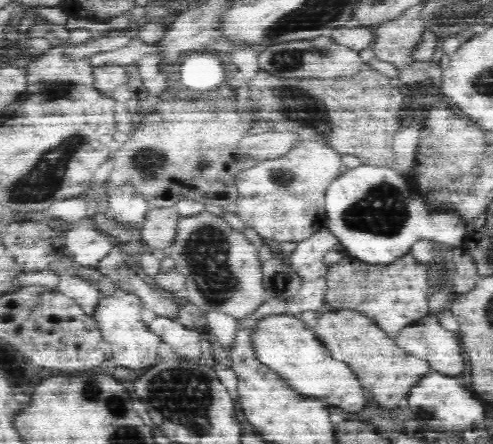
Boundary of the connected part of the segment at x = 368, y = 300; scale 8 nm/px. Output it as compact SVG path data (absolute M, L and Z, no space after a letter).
M411 254L389 265L370 265L345 255L338 263L331 265L330 273L327 275L327 308L361 314L374 322L382 332L386 332L388 338L395 339L401 328L427 315L428 299L432 294L428 285L428 271L428 265L418 266L412 260Z

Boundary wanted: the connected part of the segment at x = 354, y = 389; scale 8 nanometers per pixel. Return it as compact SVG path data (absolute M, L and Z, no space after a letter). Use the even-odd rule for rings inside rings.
M268 313L261 316L249 334L255 359L270 367L292 390L322 404L334 404L348 412L356 412L364 406L360 384L350 368L330 358L330 354L306 324L297 315Z

